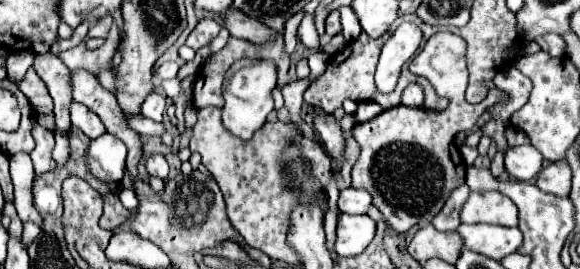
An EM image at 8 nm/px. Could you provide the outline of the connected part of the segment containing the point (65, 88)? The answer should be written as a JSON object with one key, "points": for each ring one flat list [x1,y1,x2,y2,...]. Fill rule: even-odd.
{"points":[[36,54,34,68,38,76,44,80,52,100,54,100,54,116,56,116,56,130,68,132,70,130,70,86,68,86,68,68,62,60,54,54]]}

